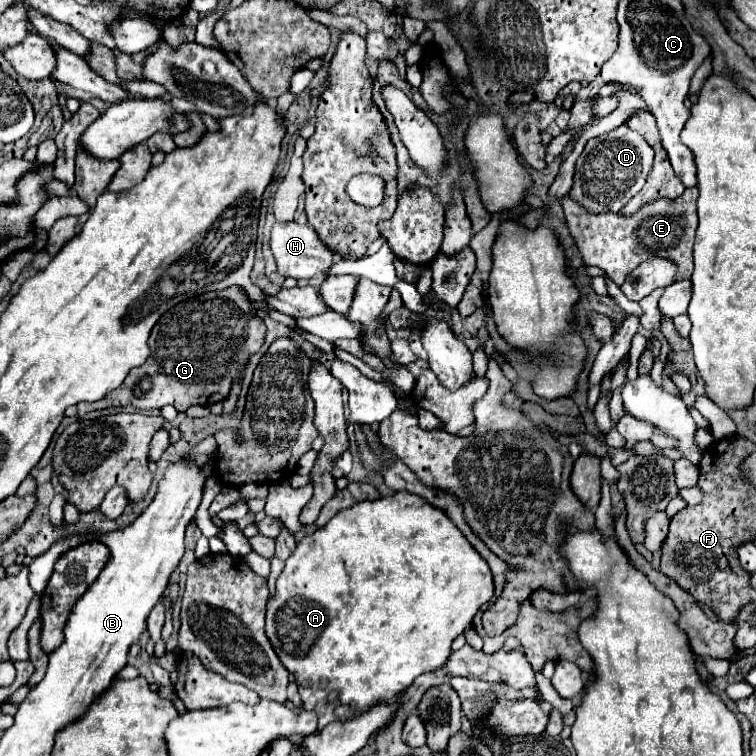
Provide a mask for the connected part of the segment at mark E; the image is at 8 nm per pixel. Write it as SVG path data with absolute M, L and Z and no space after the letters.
M692 187L686 189L678 199L656 201L648 207L642 207L642 211L632 217L622 217L620 213L588 215L588 211L578 209L572 199L562 199L560 205L564 207L570 235L574 237L584 263L600 267L616 285L622 285L624 279L636 269L636 265L652 257L668 257L676 261L680 267L678 279L690 279L688 271L692 271L692 245L698 227L696 197L698 189Z

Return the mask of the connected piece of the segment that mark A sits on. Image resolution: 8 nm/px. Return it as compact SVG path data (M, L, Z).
M398 491L390 497L382 497L376 501L358 501L352 507L338 511L334 519L330 519L322 529L306 535L296 545L294 555L288 557L286 567L276 581L276 595L268 601L266 635L272 641L276 655L280 655L280 661L284 663L284 667L296 675L302 705L318 713L318 729L320 729L332 721L336 705L348 703L352 709L366 711L368 707L376 705L380 699L394 701L398 693L410 687L418 675L444 667L452 655L452 649L450 649L452 641L472 625L474 615L480 611L482 605L490 603L492 597L494 597L494 579L486 559L470 545L466 535L450 521L446 511L430 505L428 501L424 501L422 497L414 493Z

